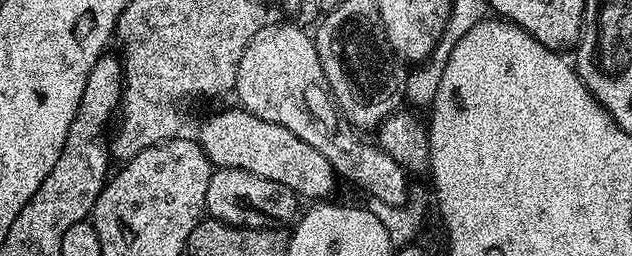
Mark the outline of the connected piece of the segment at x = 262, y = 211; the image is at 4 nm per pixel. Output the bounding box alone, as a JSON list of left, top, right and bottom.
[206,168,299,228]

